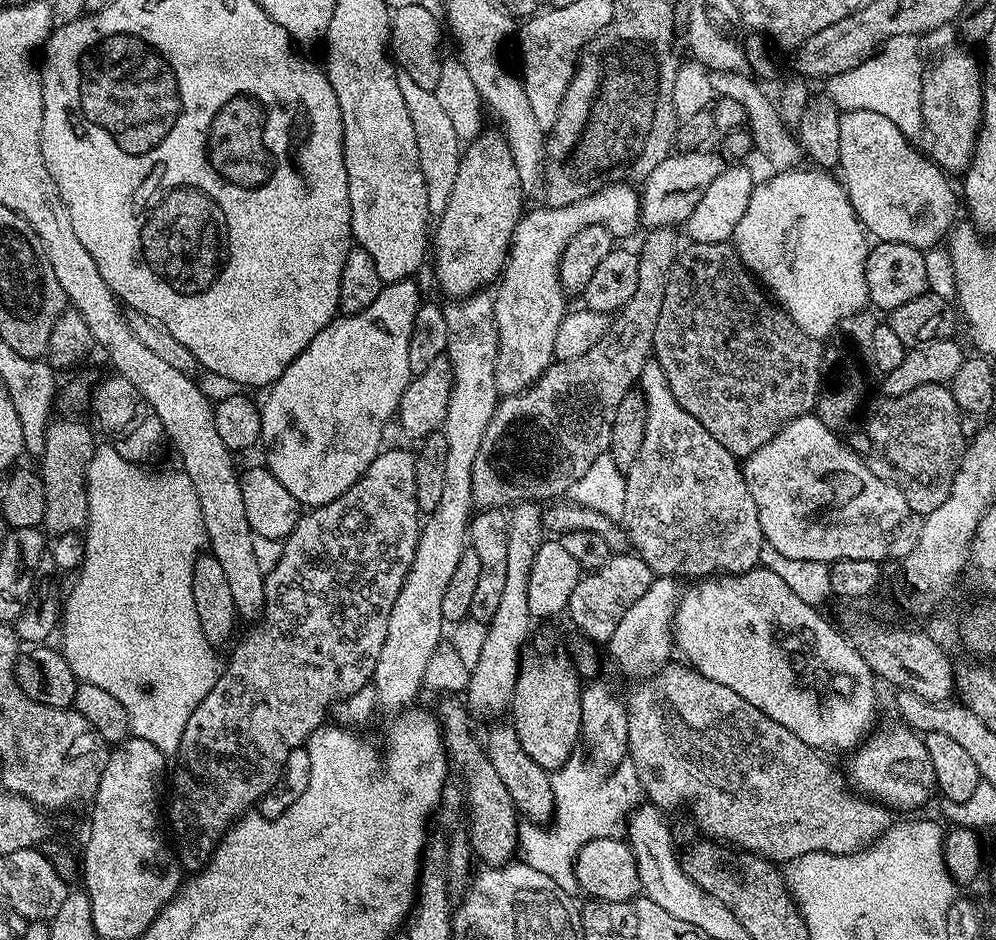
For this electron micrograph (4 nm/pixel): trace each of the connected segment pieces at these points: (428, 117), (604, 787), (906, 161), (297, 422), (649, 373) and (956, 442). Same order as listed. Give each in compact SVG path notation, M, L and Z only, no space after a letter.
M403 69L397 71L396 77L406 110L409 111L410 122L413 123L415 142L418 143L420 169L426 182L428 211L438 216L444 212L454 179L457 178L462 144L453 128L452 120L439 103L435 92L424 90Z
M574 754L571 759L552 775L551 788L554 790L555 810L548 832L545 825L523 821L520 825L518 852L523 863L553 878L566 893L579 893L575 870L577 854L587 842L598 838L619 839L625 833L626 817L633 811L632 800L642 796L638 770L631 758L625 758L611 769L612 772L601 784L593 784L592 772L584 768L584 762Z
M845 111L840 115L839 122L839 169L843 170L841 177L845 188L847 190L848 197L851 200L851 204L855 208L856 216L859 217L861 224L863 224L865 231L877 241L884 243L886 241L898 242L899 244L912 245L915 248L921 250L928 250L935 247L938 243L941 243L942 236L945 236L951 231L956 216L956 204L958 208L958 194L956 194L948 182L949 177L943 169L938 167L935 161L932 161L929 157L925 158L919 154L918 151L913 150L909 145L909 139L898 130L897 126L890 118L883 117L882 114L877 114L873 111Z
M409 278L384 284L378 298L366 310L337 315L332 323L314 334L314 342L267 389L268 397L262 400L260 409L260 439L263 447L272 451L266 467L305 509L320 508L346 494L382 450L384 427L391 416L393 419L397 415L400 399L413 377L406 350L410 350L414 314L418 314L422 303L416 282Z
M650 362L644 367L638 381L638 390L643 394L646 402L646 438L642 442L642 451L638 454L634 466L626 472L626 506L622 517L622 527L628 533L628 542L634 549L635 555L641 556L646 566L650 566L650 570L657 577L675 577L676 572L685 572L686 575L692 576L688 578L707 578L717 574L733 576L757 567L760 564L760 551L764 549L766 541L762 534L762 526L758 522L758 506L754 506L754 498L744 481L741 461L733 456L730 449L722 446L722 442L718 442L718 438L714 438L714 434L710 434L710 430L706 430L706 426L702 426L702 422L694 418L694 414L690 414L680 405L680 400L672 392L664 367L660 363Z
M942 384L918 386L908 394L889 396L883 402L885 404L878 405L876 413L868 420L868 440L872 443L870 467L883 480L896 485L912 512L921 518L926 517L938 510L942 502L946 502L946 497L954 486L954 474L958 474L964 457L966 435L964 436L964 424L960 421L960 407L958 402L954 402L951 387Z

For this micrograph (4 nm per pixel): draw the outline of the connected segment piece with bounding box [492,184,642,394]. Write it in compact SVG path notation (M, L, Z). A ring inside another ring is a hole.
M608 184L597 192L581 195L580 199L566 206L543 206L525 211L516 223L512 235L512 247L508 249L508 263L500 273L500 279L494 288L494 320L498 334L498 350L496 352L496 386L501 393L511 394L523 392L529 388L540 375L554 362L554 334L558 334L558 326L562 315L560 299L566 296L560 284L560 259L574 234L591 224L601 224L610 230L613 238L628 236L636 227L641 227L640 216L641 193L628 184Z

